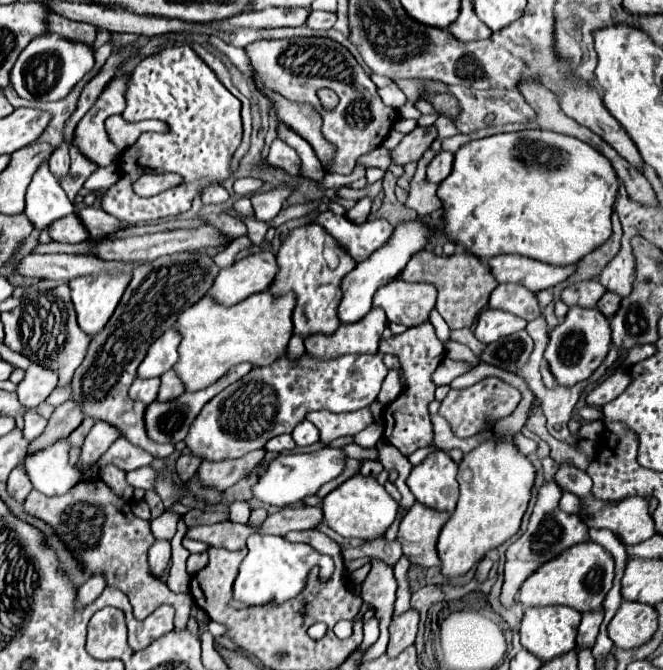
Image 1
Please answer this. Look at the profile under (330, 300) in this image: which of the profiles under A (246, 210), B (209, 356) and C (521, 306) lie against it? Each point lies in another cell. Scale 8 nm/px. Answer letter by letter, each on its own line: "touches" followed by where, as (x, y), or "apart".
A: apart
B: touches (294, 307)
C: apart

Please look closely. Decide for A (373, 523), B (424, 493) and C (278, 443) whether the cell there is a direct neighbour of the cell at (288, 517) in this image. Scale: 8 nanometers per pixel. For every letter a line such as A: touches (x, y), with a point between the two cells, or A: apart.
A: touches (322, 512)
B: apart
C: apart

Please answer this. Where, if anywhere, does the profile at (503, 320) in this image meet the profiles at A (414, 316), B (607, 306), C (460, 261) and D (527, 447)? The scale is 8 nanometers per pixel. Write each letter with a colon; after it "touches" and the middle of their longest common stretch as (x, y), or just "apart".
A: apart
B: apart
C: touches (479, 312)
D: apart

